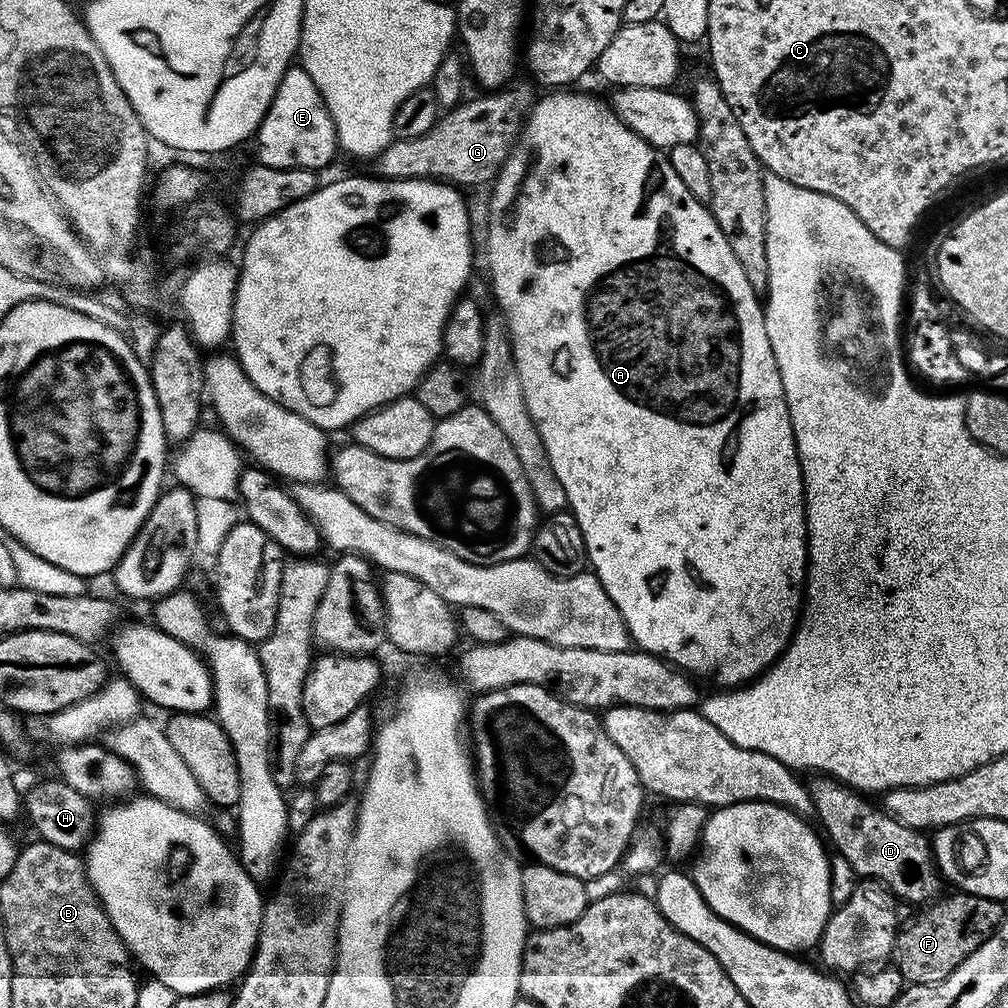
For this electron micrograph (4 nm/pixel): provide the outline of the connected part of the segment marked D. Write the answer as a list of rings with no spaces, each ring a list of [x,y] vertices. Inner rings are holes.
[[[816,774],[807,781],[808,793],[816,807],[815,819],[831,847],[857,874],[885,884],[897,901],[924,906],[941,895],[942,877],[936,867],[929,837],[889,816],[883,807],[871,804],[867,795],[840,783],[832,776]],[[824,827],[824,828],[823,828]],[[828,836],[829,837],[828,837]],[[925,836],[925,837],[924,837]]]

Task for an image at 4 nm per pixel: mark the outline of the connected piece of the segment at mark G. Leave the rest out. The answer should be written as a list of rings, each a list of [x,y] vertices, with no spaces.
[[[512,82],[503,88],[480,94],[484,96],[478,97],[477,100],[465,99],[455,108],[447,109],[436,124],[430,126],[430,130],[426,130],[426,134],[421,134],[418,138],[393,139],[392,143],[387,144],[379,156],[375,157],[375,175],[386,180],[438,180],[457,186],[484,183],[487,185],[495,181],[500,167],[504,165],[512,147],[516,145],[520,129],[524,127],[524,121],[534,103],[533,85],[516,83]]]

